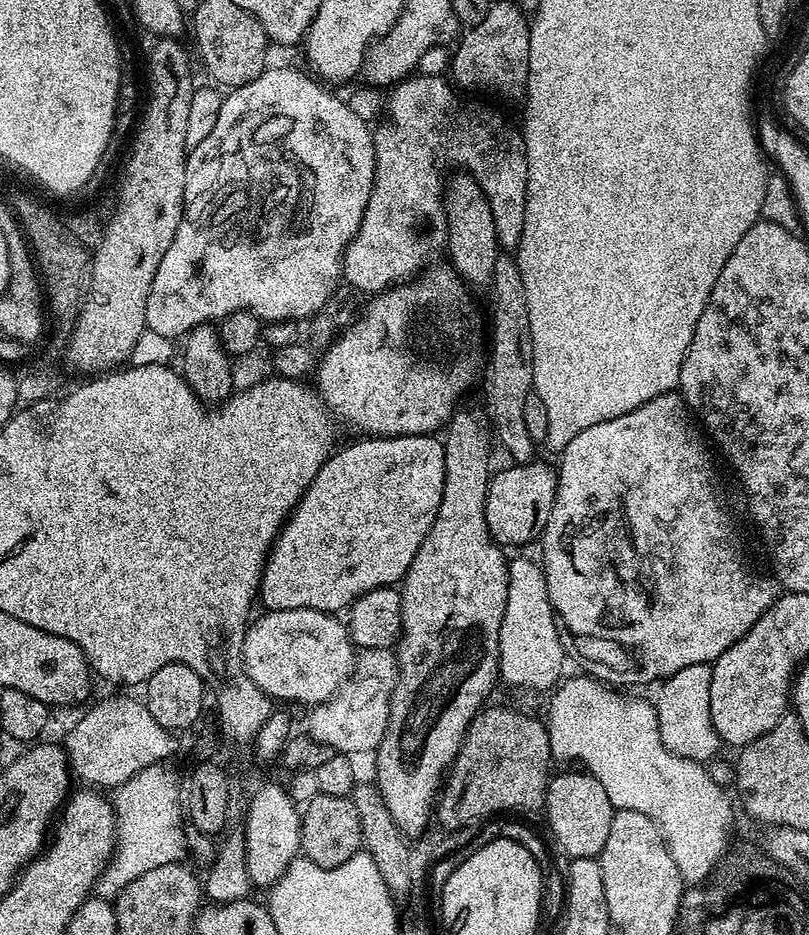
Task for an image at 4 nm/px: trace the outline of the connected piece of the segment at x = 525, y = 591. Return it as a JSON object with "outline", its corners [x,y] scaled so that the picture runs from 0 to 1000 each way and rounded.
{"outline":[[[648,595],[629,598],[625,657],[621,657],[621,674],[616,674],[617,726],[658,740],[686,737],[698,722],[700,689],[692,686],[692,680],[695,673],[682,651],[680,631],[675,631],[671,606]]]}

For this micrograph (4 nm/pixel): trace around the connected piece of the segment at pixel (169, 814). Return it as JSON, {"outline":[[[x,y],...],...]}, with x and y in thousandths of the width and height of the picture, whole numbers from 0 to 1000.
{"outline":[[[201,816],[177,821],[138,849],[143,871],[143,907],[126,935],[119,941],[117,957],[142,961],[156,947],[192,927],[224,923],[230,911],[225,841],[219,830]]]}

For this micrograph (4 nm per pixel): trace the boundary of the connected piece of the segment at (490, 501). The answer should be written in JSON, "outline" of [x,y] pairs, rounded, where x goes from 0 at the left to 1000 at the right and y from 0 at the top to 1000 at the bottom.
{"outline":[[[634,495],[633,501],[623,501],[618,506],[609,508],[603,514],[603,527],[598,534],[598,549],[601,550],[601,563],[609,578],[619,584],[628,582],[653,582],[656,578],[666,579],[672,571],[672,561],[676,560],[682,542],[687,536],[687,510],[689,502],[677,496]]]}

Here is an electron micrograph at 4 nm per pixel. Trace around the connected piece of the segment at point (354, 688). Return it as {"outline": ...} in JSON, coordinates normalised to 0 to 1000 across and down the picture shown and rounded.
{"outline":[[[451,693],[441,701],[435,723],[402,753],[392,753],[381,766],[379,786],[412,800],[418,806],[464,805],[480,780],[482,747],[494,723],[485,693]]]}

